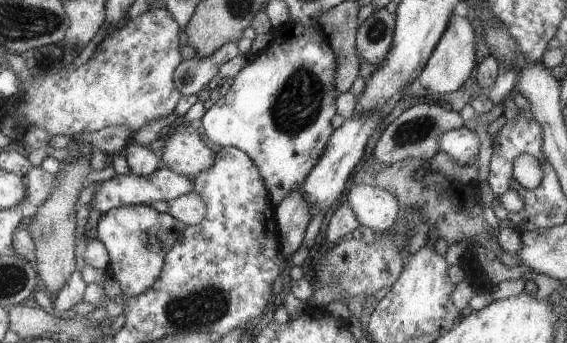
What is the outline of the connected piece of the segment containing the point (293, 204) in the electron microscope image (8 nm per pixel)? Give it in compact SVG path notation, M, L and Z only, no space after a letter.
M300 186L291 191L283 203L276 206L274 216L279 232L281 257L289 260L303 246L304 233L311 221L310 206Z

